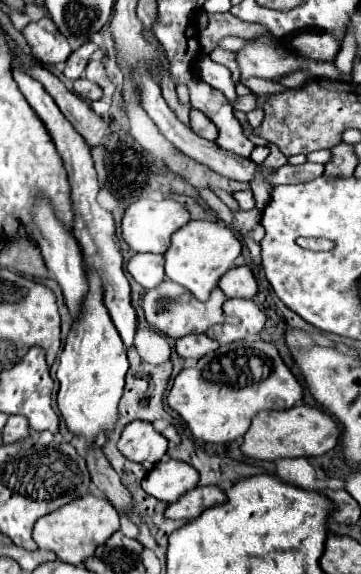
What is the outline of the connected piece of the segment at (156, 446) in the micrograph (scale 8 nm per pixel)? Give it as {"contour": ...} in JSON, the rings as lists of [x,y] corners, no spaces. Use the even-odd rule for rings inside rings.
{"contour":[[[132,421],[128,427],[124,427],[118,449],[126,459],[132,459],[136,463],[158,463],[168,449],[168,439],[160,435],[152,423],[148,421]]]}

